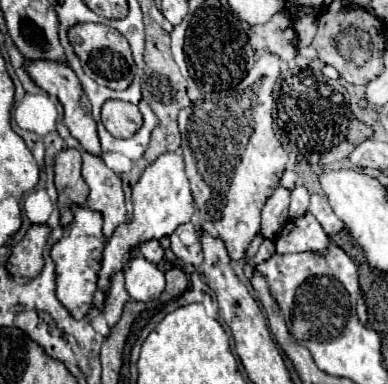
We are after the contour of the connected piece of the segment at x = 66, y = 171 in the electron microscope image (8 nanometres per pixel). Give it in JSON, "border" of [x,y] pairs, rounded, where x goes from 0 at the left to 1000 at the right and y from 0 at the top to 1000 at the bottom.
{"border":[[[162,388],[142,414],[142,482],[152,497],[157,586],[173,591],[188,576],[183,534],[219,534],[229,487],[209,461],[209,404],[198,388]]]}

